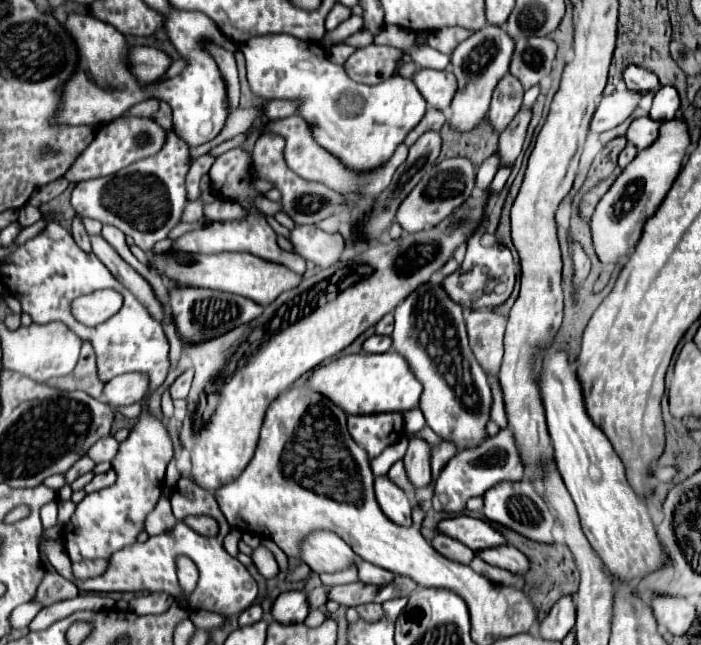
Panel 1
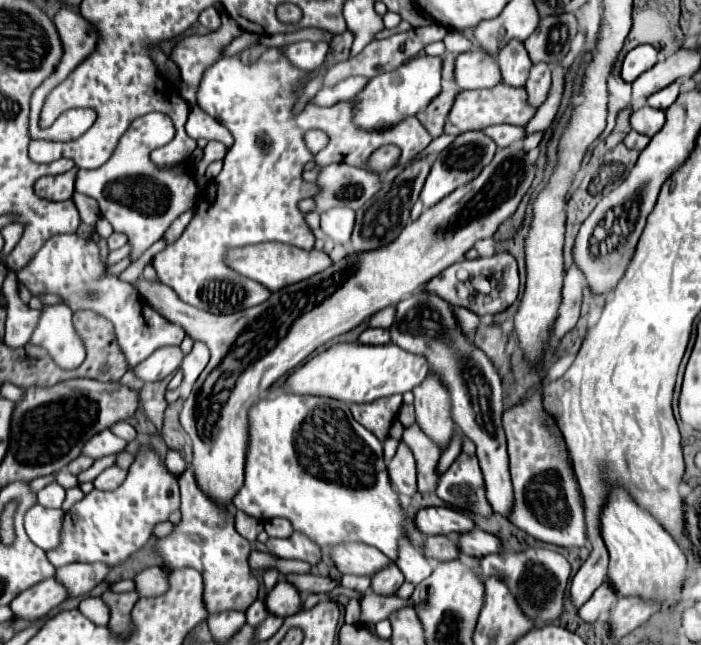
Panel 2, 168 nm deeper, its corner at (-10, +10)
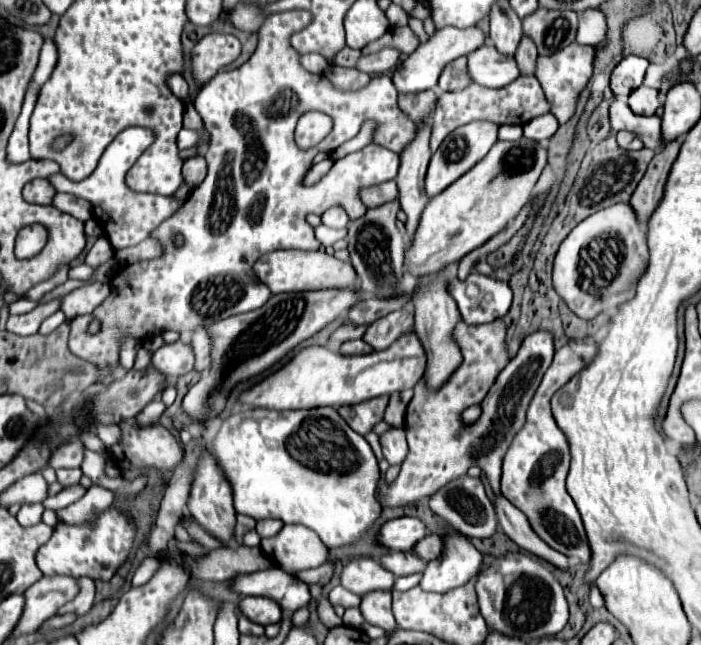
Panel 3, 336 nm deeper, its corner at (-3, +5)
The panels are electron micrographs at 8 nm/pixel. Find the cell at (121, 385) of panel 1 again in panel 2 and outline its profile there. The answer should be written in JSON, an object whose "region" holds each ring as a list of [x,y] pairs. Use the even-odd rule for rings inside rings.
{"region":[[[166,345],[162,349],[156,349],[146,361],[142,361],[142,365],[136,365],[134,371],[144,381],[160,381],[160,379],[176,373],[182,357],[184,357],[184,353],[178,345]]]}

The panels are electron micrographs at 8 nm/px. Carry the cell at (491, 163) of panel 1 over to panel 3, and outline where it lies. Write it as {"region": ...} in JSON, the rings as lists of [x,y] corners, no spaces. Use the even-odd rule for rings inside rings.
{"region":[[[571,44],[551,56],[539,56],[537,58],[537,72],[535,78],[541,82],[543,92],[551,104],[551,114],[559,120],[559,124],[565,124],[573,112],[575,112],[575,102],[579,92],[585,88],[589,76],[591,76],[591,62],[593,62],[595,48],[593,46],[581,46],[581,44]]]}

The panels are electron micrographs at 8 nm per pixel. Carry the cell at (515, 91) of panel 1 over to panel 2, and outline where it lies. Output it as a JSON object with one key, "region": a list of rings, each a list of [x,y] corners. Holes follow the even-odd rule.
{"region":[[[508,41],[498,53],[498,63],[500,63],[500,69],[502,69],[504,83],[514,85],[514,87],[526,85],[532,61],[530,61],[530,57],[524,49],[524,43]]]}

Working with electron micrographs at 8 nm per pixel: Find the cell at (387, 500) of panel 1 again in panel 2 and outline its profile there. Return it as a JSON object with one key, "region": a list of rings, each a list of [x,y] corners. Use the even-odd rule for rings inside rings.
{"region":[[[400,441],[396,455],[388,463],[388,475],[400,495],[412,497],[416,493],[416,463],[410,447],[404,441]]]}

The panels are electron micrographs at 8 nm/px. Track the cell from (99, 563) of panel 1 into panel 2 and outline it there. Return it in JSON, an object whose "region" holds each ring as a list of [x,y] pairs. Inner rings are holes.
{"region":[[[72,563],[66,567],[58,567],[54,577],[58,579],[58,583],[64,585],[68,599],[74,599],[74,597],[82,597],[82,595],[90,593],[100,581],[104,581],[108,571],[110,569],[104,565]]]}

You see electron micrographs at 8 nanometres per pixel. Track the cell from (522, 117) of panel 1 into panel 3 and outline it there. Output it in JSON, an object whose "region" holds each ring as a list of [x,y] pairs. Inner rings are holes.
{"region":[[[521,38],[519,50],[515,52],[515,62],[519,64],[521,76],[535,76],[535,60],[537,60],[537,48],[529,38]]]}

